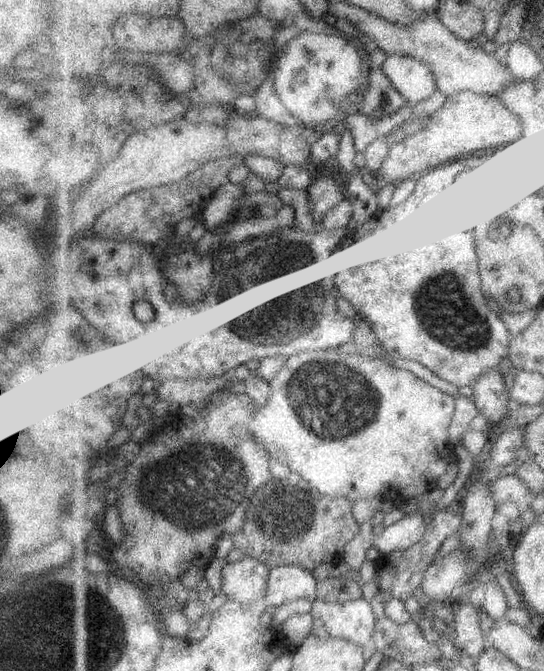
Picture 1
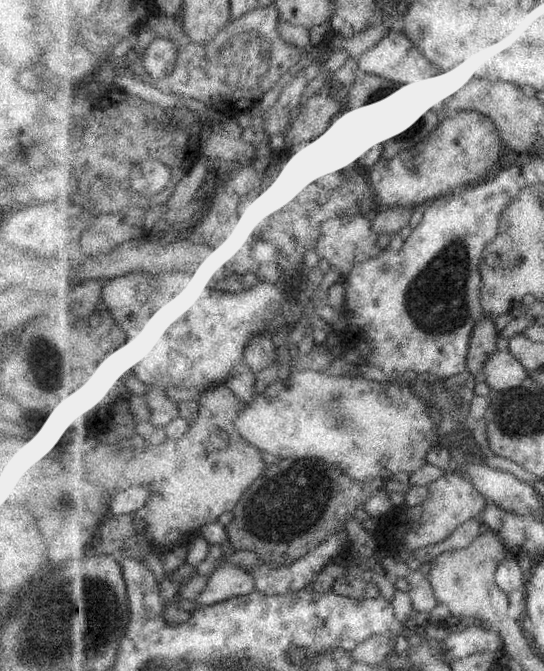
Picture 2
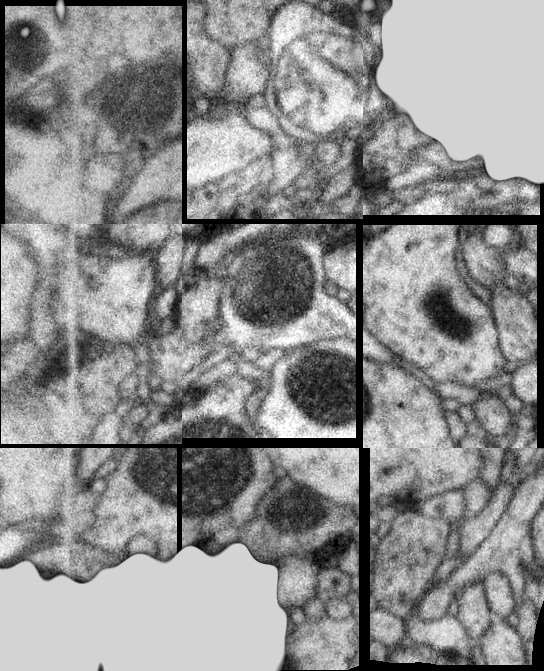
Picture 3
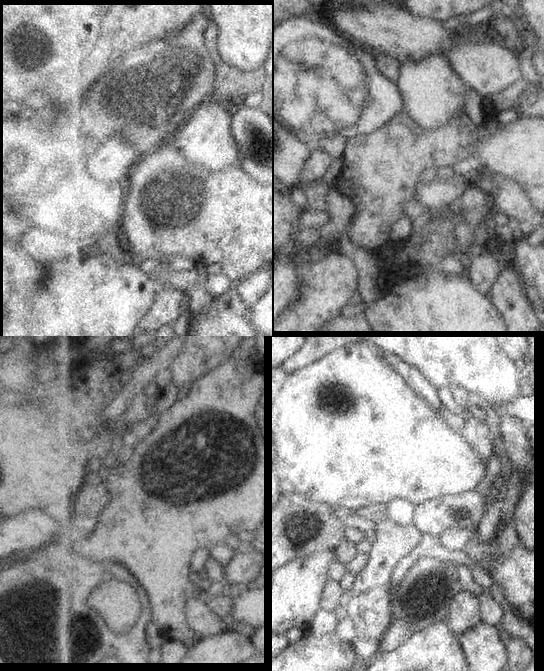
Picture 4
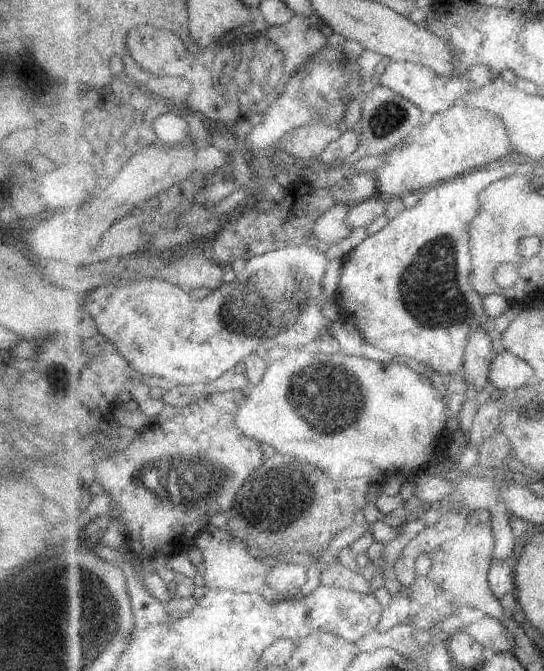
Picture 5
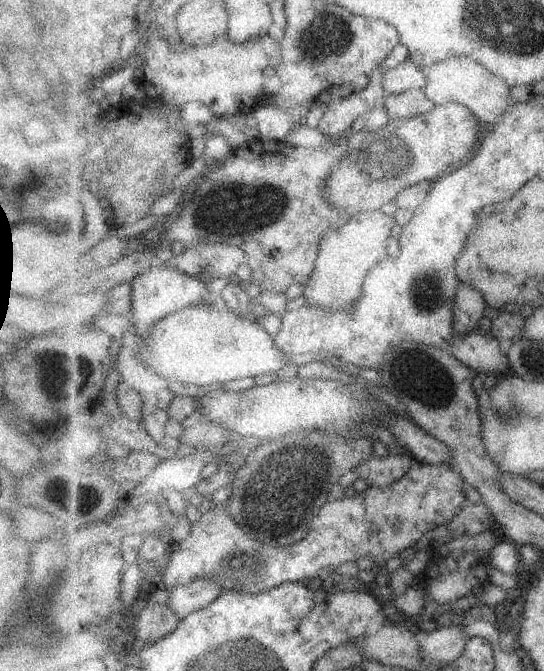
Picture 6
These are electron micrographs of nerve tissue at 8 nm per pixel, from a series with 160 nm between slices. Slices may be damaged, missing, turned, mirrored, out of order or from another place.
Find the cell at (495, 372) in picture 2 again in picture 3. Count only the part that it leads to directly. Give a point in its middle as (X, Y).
(532, 383)

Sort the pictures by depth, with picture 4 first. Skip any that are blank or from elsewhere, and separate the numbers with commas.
4, 3, 1, 5, 2, 6

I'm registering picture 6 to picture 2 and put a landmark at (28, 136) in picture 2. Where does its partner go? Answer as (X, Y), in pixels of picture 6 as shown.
(36, 145)

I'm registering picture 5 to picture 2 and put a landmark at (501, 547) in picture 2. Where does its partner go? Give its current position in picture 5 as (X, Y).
(496, 541)

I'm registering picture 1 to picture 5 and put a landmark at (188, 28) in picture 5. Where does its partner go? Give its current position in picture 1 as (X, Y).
(181, 14)

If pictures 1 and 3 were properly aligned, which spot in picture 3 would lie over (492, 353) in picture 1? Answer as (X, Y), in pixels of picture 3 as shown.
(477, 340)

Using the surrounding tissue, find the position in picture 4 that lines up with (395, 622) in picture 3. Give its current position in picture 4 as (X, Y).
(378, 629)

